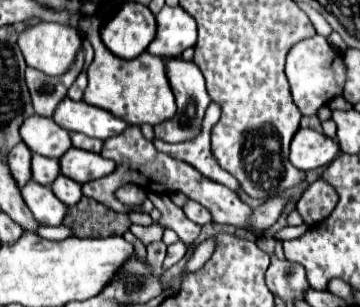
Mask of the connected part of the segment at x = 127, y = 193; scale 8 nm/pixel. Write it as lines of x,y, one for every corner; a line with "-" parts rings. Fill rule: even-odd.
128,184
128,186
122,186
118,192
116,192
116,198
120,198
124,204
128,206
138,206
142,204
148,196
146,196
146,190
144,188
138,188
134,184

